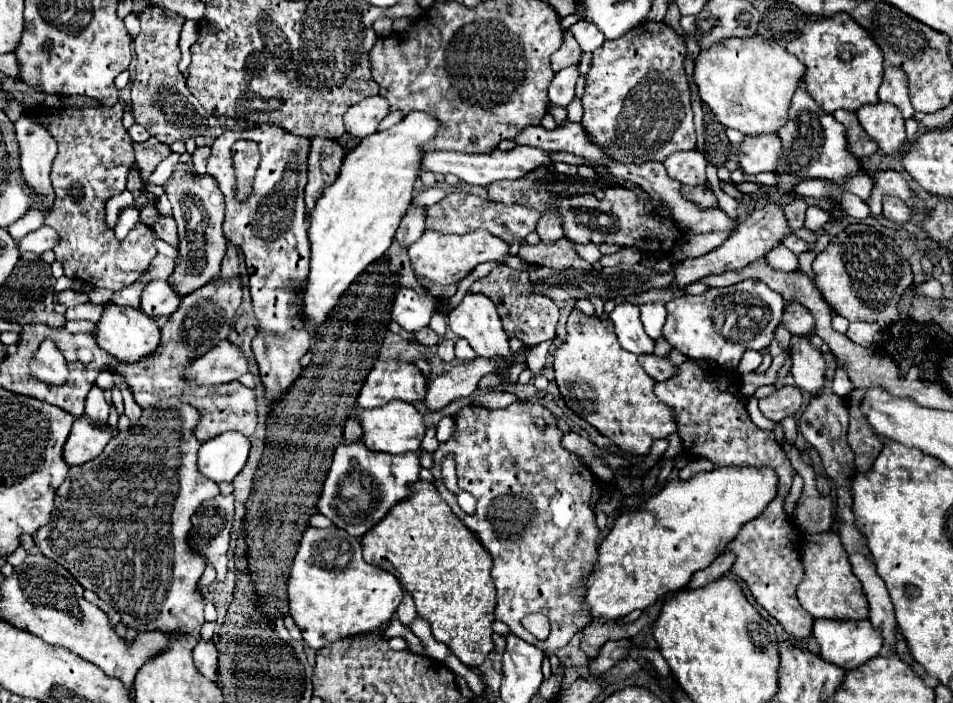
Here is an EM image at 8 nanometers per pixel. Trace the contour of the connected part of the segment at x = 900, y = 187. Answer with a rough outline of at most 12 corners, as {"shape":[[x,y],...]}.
{"shape":[[894,170],[868,172],[874,180],[868,202],[880,216],[884,196],[908,200],[914,194],[902,174]]}

